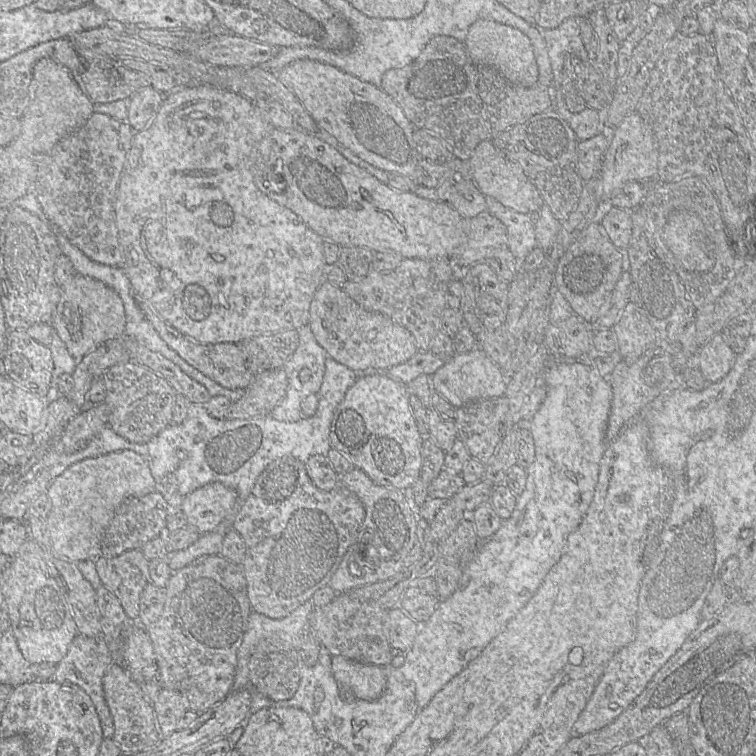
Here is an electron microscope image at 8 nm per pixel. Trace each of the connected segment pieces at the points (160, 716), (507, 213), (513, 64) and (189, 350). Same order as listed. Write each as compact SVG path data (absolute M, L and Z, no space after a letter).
M161 689L153 708L156 713L158 727L164 737L177 730L179 718L189 710L187 698L180 692L171 689Z
M486 196L486 202L488 212L500 220L507 229L507 247L516 260L516 275L524 275L524 260L537 247L536 225L531 221L529 214L507 208L491 196Z
M478 19L464 41L471 58L478 64L496 68L507 80L531 87L538 81L538 67L530 39L518 29L489 19Z
M135 294L135 300L160 337L188 364L192 365L207 377L227 389L247 389L254 382L258 372L251 369L249 359L238 343L197 342L184 335L167 322L147 299Z

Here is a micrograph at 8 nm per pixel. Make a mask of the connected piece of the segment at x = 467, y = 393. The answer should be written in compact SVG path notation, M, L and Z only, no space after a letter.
M479 347L463 354L454 354L432 376L432 385L454 407L477 400L498 398L505 394L507 375Z

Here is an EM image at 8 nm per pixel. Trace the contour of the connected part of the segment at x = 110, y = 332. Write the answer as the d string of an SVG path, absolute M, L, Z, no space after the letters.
M75 273L72 280L61 288L61 298L52 314L50 324L78 364L86 354L100 345L125 335L124 304L118 293L102 281Z

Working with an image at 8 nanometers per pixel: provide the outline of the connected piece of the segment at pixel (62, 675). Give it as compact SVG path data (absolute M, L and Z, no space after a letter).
M78 633L67 654L56 664L53 676L57 682L75 684L89 695L99 716L104 738L112 738L114 735L114 723L103 690L103 678L112 663L113 659L103 636L88 637Z

